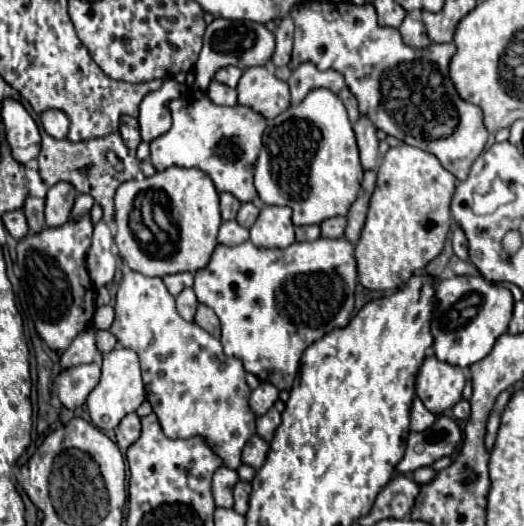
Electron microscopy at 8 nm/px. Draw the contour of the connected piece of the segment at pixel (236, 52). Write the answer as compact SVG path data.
M216 18L204 34L204 48L196 62L196 84L202 90L208 88L214 74L226 66L238 66L242 70L250 66L266 66L270 62L270 54L274 54L274 34L266 26L250 20L236 22Z

